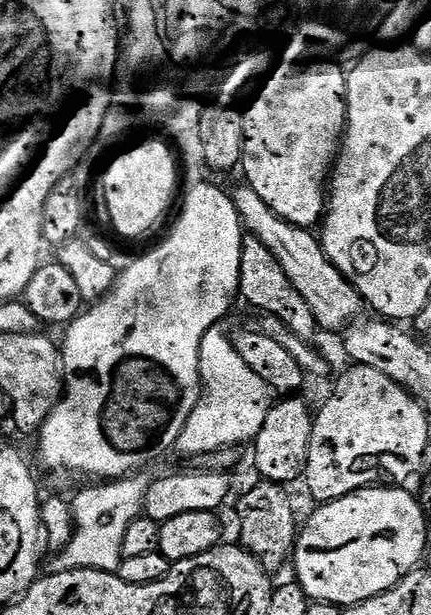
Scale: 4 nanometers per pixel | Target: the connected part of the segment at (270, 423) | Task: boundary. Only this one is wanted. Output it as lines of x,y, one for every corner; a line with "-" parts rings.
286,396
271,405
268,416
264,420
264,428
255,436
252,443
254,449
254,466
262,473
261,477
268,482
291,484
303,477
308,464
308,448
312,440
314,420
301,397

